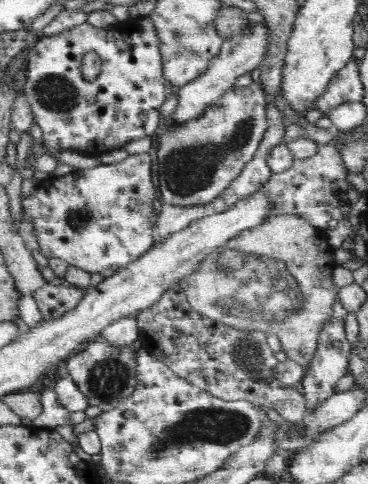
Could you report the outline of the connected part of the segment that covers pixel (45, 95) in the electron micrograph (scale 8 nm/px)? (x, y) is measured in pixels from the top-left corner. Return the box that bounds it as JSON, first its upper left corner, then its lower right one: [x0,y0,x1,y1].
[24,16,174,157]

